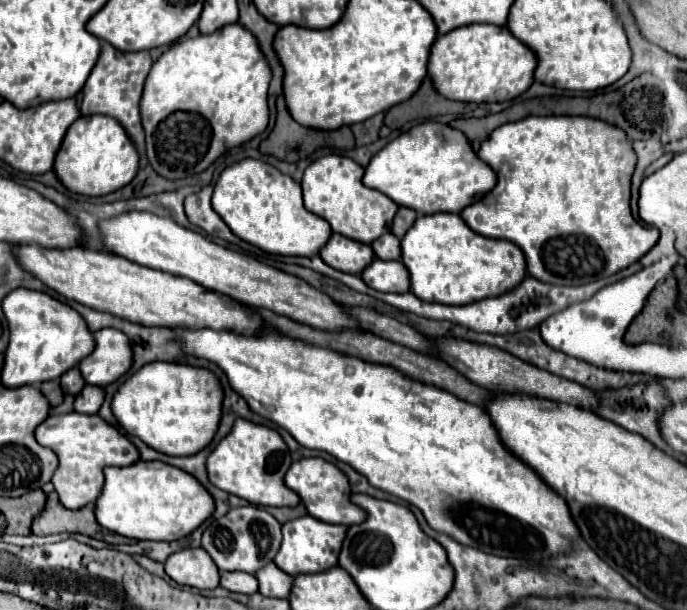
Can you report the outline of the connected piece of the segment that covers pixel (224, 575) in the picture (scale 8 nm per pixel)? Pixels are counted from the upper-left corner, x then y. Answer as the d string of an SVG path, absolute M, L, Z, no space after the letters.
M220 572L220 586L230 590L230 592L240 592L240 594L254 594L258 590L254 574L246 572Z

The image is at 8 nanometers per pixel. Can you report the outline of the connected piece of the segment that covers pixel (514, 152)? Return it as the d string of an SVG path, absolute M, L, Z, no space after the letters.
M528 116L522 118L518 122L508 122L502 124L500 128L496 128L480 146L478 150L478 158L482 162L486 162L498 176L498 184L494 186L494 190L490 190L488 194L484 194L478 202L470 204L468 208L464 208L460 212L462 220L478 234L488 236L488 238L502 238L502 240L510 240L516 246L522 248L524 256L526 256L526 264L528 264L528 274L534 276L536 280L548 282L548 284L570 284L570 286L580 286L580 284L588 284L590 280L600 280L606 276L616 274L622 268L628 268L630 264L638 262L656 242L658 242L658 230L646 230L642 224L634 222L632 214L630 214L630 178L636 166L636 154L632 150L632 144L628 142L626 134L620 128L614 128L602 120L596 118L586 118L586 116Z

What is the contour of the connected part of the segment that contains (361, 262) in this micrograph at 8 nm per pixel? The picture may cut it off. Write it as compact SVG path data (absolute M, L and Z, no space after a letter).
M332 234L330 240L322 246L320 258L340 272L360 274L362 268L374 260L374 252L368 244L350 240L342 234Z

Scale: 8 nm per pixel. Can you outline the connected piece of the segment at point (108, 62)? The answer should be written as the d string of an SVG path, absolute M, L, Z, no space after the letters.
M102 42L102 52L98 58L98 64L94 66L94 72L88 78L88 84L82 88L82 114L108 114L116 118L126 132L136 142L136 148L140 152L140 168L146 166L146 142L144 142L144 128L140 122L140 98L144 80L152 68L152 56L148 50L142 52L120 52L112 44Z

